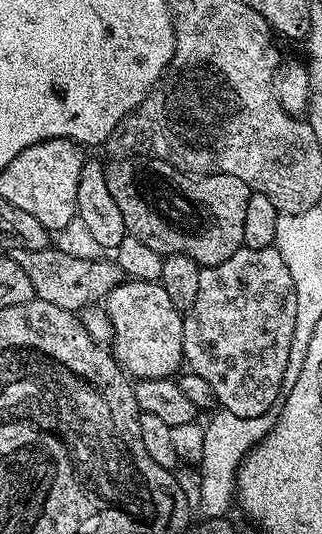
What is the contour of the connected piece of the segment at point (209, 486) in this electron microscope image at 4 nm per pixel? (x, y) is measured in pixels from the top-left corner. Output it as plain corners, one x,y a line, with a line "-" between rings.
219,409
209,415
210,422
205,423
204,452
200,463
202,479
200,480
200,500
197,509
202,518
225,518
236,502
236,479
240,464
246,453
258,445
264,436
274,427
273,413
260,416
236,416

